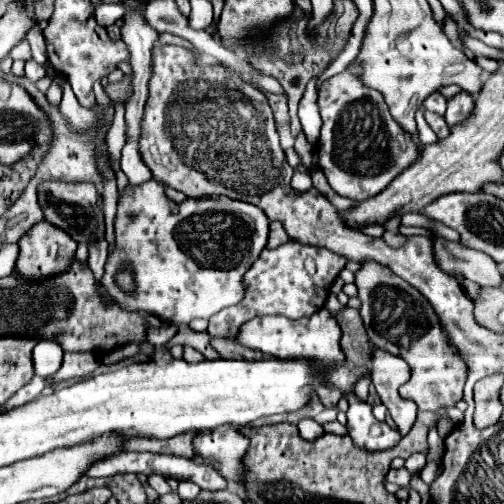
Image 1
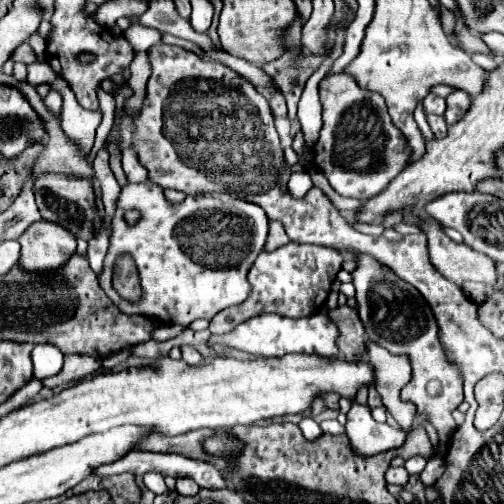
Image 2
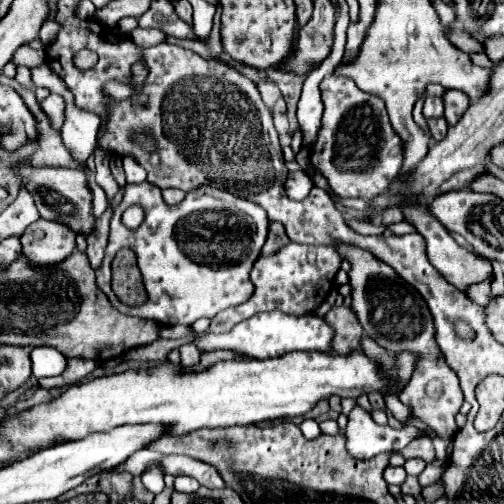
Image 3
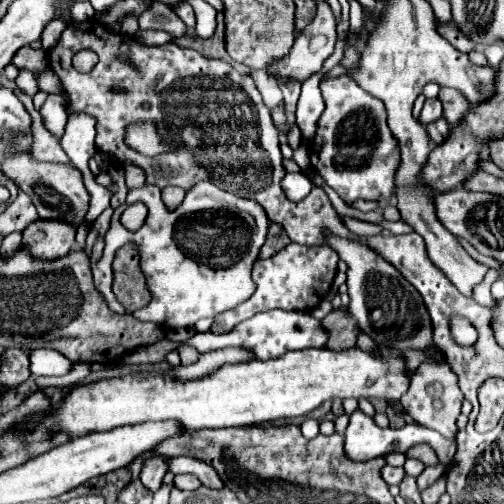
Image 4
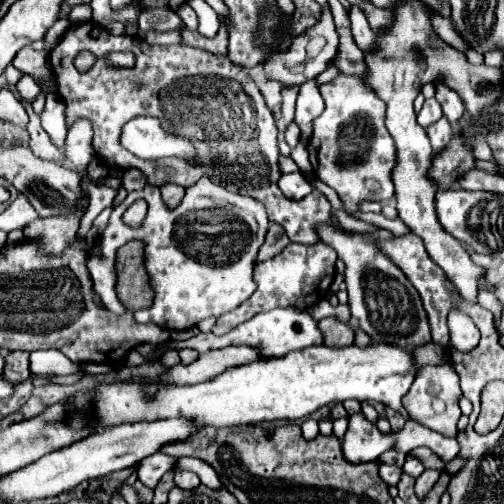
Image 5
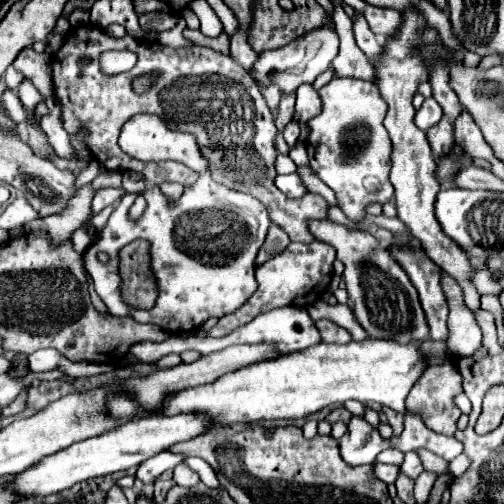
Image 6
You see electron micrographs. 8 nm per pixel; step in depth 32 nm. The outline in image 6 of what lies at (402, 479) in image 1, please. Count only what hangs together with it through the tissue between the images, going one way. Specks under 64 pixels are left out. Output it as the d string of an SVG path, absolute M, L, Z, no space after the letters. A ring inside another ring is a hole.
M376 462L374 468L376 468L376 476L382 482L386 482L386 484L394 484L396 478L398 478L398 474L400 474L400 468L392 466L392 464L380 464L380 462Z

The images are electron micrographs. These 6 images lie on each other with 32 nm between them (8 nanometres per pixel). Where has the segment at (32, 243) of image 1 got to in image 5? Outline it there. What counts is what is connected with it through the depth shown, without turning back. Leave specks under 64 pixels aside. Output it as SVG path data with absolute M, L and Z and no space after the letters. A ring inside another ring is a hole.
M88 198L82 200L84 208L78 208L72 216L52 216L36 218L24 228L24 240L36 242L44 254L60 254L76 242L76 232L80 218L88 206Z

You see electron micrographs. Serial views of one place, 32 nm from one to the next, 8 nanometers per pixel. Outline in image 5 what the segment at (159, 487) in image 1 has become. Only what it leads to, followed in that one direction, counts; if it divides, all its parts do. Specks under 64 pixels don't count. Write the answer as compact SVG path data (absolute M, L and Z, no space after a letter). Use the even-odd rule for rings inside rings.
M156 452L156 456L148 456L148 460L142 460L140 462L140 468L138 468L138 480L142 482L142 484L146 484L148 488L156 488L158 486L158 482L160 482L160 478L168 472L168 470L172 470L172 462L174 462L176 458L174 456L166 456L166 454L162 454L162 452Z

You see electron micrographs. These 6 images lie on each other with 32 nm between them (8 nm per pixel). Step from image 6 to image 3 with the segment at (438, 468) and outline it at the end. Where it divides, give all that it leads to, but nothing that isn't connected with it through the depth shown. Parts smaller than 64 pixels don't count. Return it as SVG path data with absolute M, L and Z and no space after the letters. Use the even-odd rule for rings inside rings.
M418 436L416 440L412 440L412 444L408 444L408 448L404 448L404 452L400 452L404 458L422 458L426 462L432 462L434 456L434 446L430 442L428 436Z

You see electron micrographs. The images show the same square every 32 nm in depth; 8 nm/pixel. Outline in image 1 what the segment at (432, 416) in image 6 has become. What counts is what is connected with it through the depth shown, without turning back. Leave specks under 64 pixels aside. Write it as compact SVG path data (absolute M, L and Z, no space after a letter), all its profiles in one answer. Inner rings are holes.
M364 262L360 272L356 272L358 298L362 300L362 320L364 328L376 348L384 348L394 356L404 356L412 374L406 384L400 386L400 396L410 398L418 404L418 410L430 410L440 416L438 432L440 438L452 430L452 422L444 414L444 406L454 406L462 398L464 380L468 376L468 366L464 358L452 344L448 344L448 334L436 318L436 312L424 300L424 296L410 286L406 280L396 276L390 268L374 262Z

